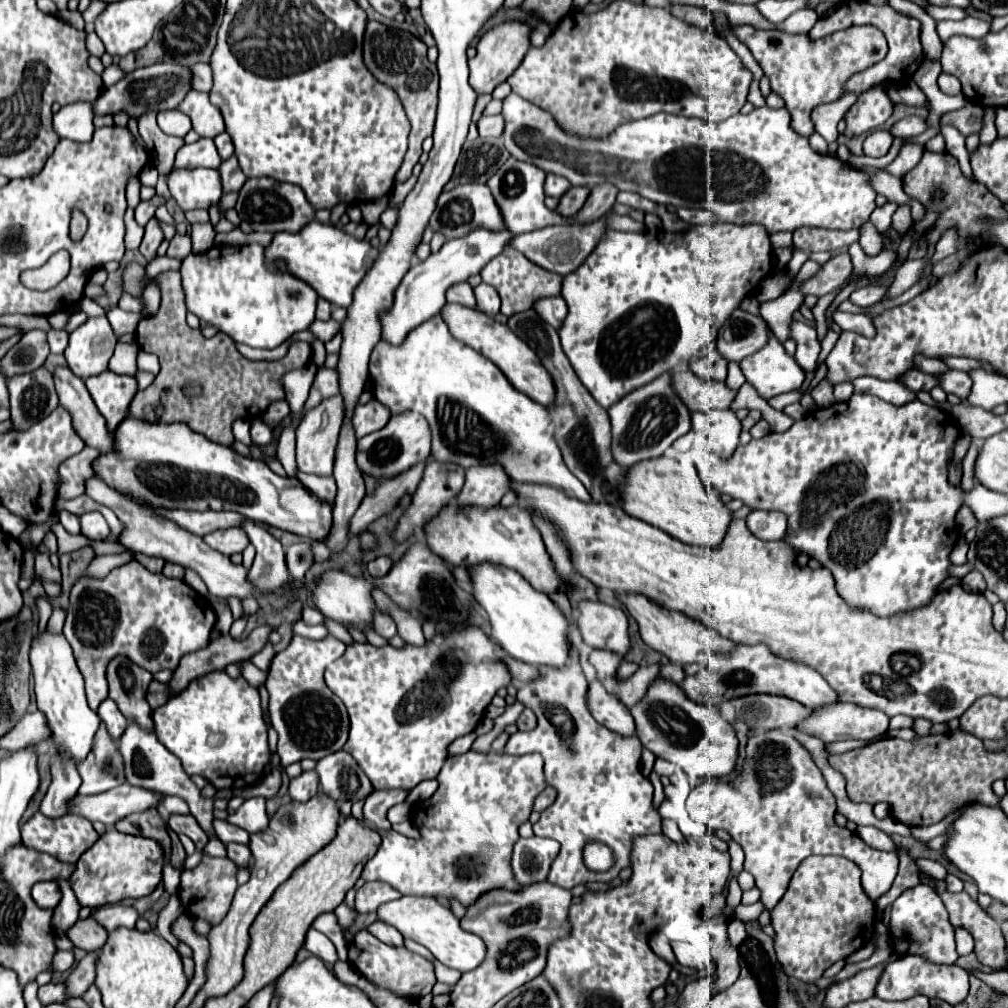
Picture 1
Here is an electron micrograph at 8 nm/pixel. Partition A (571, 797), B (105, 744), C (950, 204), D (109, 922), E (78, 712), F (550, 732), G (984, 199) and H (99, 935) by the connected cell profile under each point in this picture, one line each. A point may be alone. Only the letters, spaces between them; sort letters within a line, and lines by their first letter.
A F
B
C G
D
E
H

